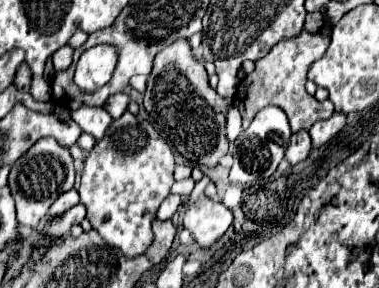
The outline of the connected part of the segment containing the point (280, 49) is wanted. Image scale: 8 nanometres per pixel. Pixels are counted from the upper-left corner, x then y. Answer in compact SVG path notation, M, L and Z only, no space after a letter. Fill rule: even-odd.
M301 31L295 39L285 39L285 41L277 43L269 55L259 59L255 63L255 71L243 79L243 89L239 83L239 89L235 95L235 103L239 105L239 109L241 109L241 97L243 97L243 111L241 111L243 113L243 129L247 129L251 119L255 117L255 113L267 105L277 105L287 113L293 133L297 133L301 129L311 129L311 125L319 119L329 119L333 115L331 101L329 99L317 101L313 95L309 95L305 91L309 67L313 61L320 59L325 54L327 45L329 45L329 33Z

